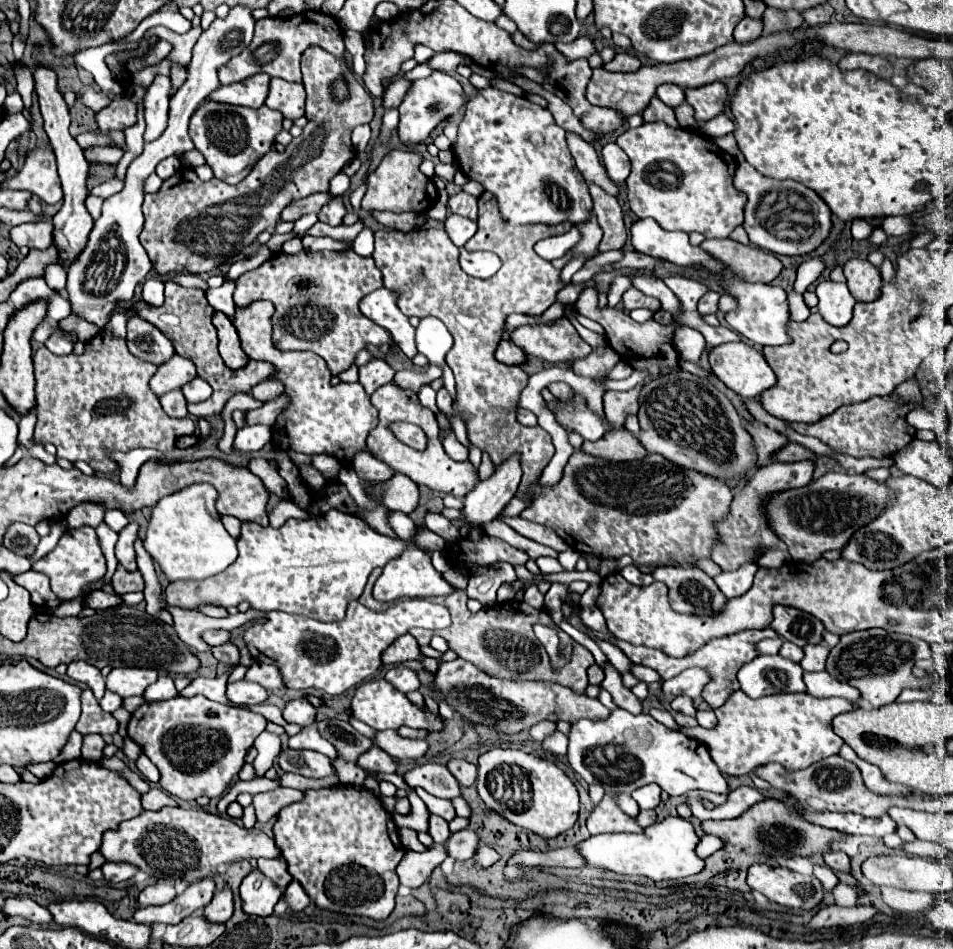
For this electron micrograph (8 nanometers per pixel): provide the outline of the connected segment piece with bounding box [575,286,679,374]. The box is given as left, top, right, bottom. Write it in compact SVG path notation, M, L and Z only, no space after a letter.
M585 288L577 302L575 302L575 308L579 314L599 322L603 328L605 328L605 334L607 334L607 340L611 344L611 348L615 348L615 352L621 354L621 358L631 364L635 370L641 370L641 368L647 368L651 374L657 374L661 368L671 368L671 370L677 370L677 364L679 364L679 356L673 348L673 326L661 326L653 320L645 322L645 324L637 324L635 320L629 318L629 314L617 310L617 308L603 308L599 310L597 308L597 294L595 294L595 288Z

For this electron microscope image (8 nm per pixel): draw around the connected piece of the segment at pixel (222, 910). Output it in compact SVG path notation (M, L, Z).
M229 888L217 892L211 904L203 908L203 918L211 924L225 924L231 916L233 916L233 894Z

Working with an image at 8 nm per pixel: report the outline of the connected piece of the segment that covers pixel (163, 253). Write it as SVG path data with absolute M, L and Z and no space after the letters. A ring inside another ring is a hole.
M309 46L303 52L301 60L301 72L303 72L303 86L307 92L307 120L309 124L303 128L303 134L299 138L293 138L287 146L285 154L265 154L257 160L253 170L247 178L243 178L239 184L231 186L219 178L211 178L209 182L201 182L193 168L179 168L171 178L163 180L159 192L147 194L143 202L143 214L145 214L145 250L149 250L149 258L153 262L153 268L159 276L167 276L171 272L213 272L219 266L227 264L229 258L237 256L241 250L251 246L257 236L265 230L273 230L277 222L281 220L281 212L285 206L291 204L291 200L301 200L317 192L329 192L329 180L357 154L357 150L351 144L351 132L357 124L369 124L373 118L373 98L367 94L363 86L359 86L351 74L347 60L337 60L333 54L323 50L321 46ZM347 74L351 96L345 104L333 104L329 96L329 84L337 76Z

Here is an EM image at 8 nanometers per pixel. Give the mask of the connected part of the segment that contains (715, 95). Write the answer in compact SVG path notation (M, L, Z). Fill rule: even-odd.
M713 82L701 88L685 90L687 102L695 108L697 122L707 122L723 112L727 102L727 86L723 82Z

